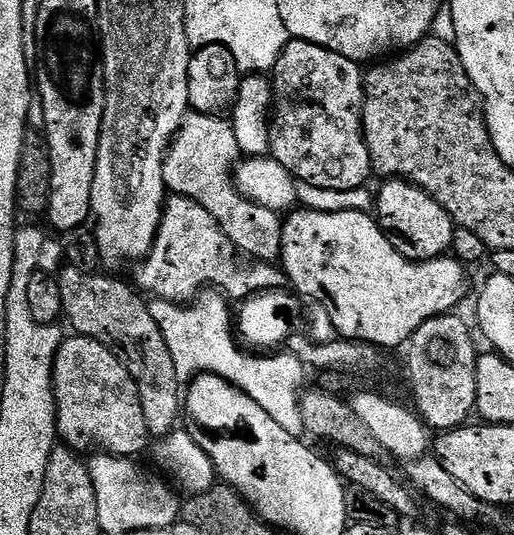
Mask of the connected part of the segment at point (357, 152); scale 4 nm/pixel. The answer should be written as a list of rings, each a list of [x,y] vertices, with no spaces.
[[[298,38],[290,40],[285,45],[279,60],[273,66],[271,81],[273,83],[273,109],[271,111],[271,121],[269,123],[269,154],[283,168],[287,168],[298,183],[306,182],[308,185],[314,185],[315,188],[325,189],[359,189],[364,187],[373,174],[373,165],[371,164],[371,152],[365,143],[365,129],[361,123],[363,116],[363,104],[365,103],[365,80],[363,70],[358,63],[351,61],[347,56],[339,56],[339,52],[331,52],[319,44],[304,42]]]

